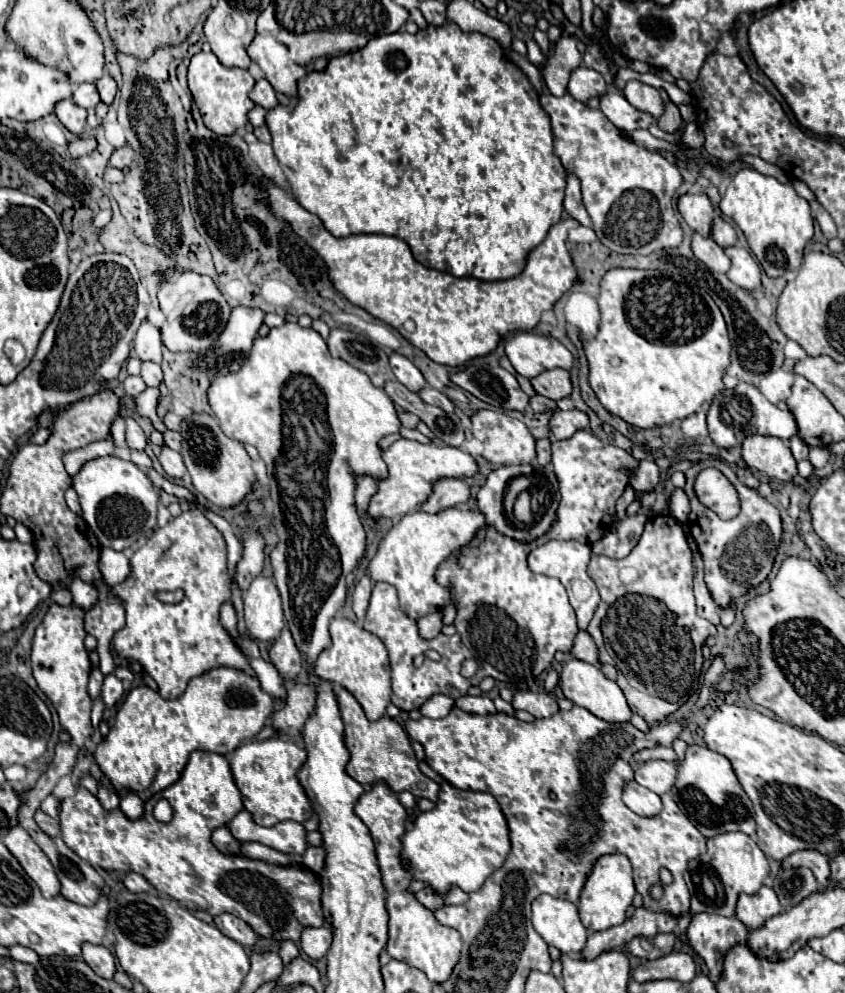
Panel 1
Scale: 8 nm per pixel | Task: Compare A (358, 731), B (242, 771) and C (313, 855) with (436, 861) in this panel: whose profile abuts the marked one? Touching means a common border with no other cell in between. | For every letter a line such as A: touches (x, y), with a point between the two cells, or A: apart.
A: touches (438, 793)
B: apart
C: apart

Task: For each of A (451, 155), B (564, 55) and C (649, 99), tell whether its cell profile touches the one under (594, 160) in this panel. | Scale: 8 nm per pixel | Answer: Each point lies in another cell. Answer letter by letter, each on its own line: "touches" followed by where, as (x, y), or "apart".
A: touches (552, 134)
B: touches (557, 95)
C: apart

